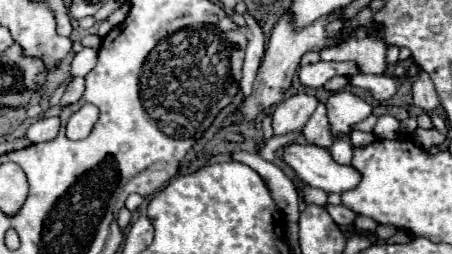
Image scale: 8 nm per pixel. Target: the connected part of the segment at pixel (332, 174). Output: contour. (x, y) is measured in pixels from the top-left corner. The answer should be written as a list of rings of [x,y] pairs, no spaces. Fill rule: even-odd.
[[[312,144],[284,146],[282,160],[298,174],[302,182],[324,192],[342,194],[360,182],[360,174],[352,166],[336,164],[328,150]]]

